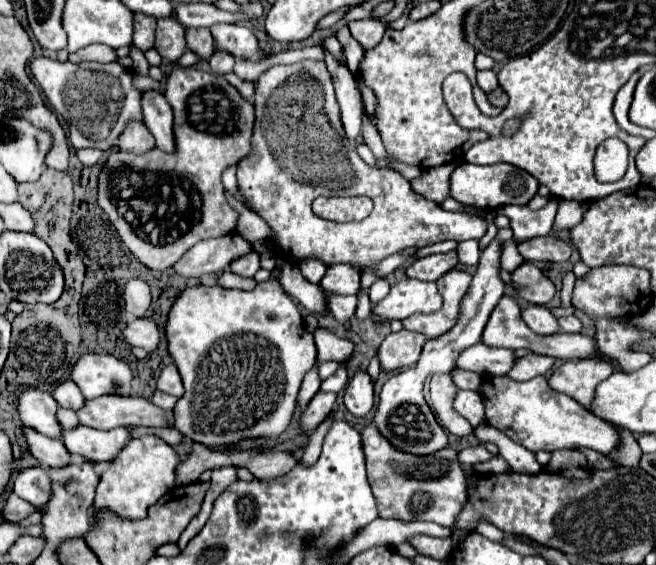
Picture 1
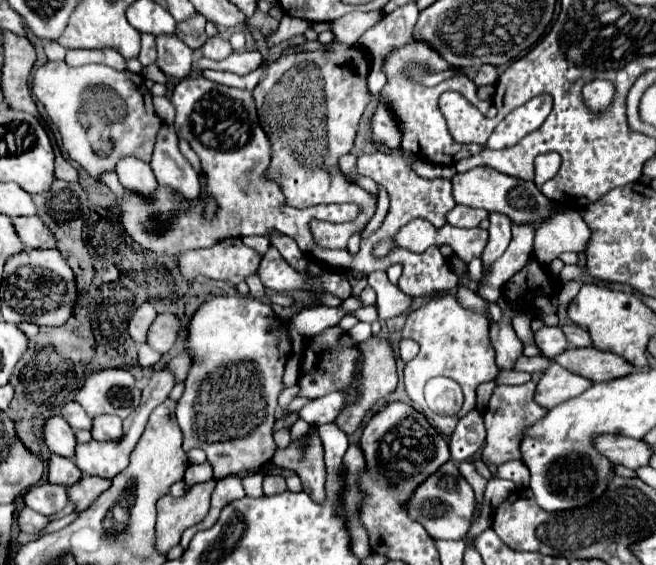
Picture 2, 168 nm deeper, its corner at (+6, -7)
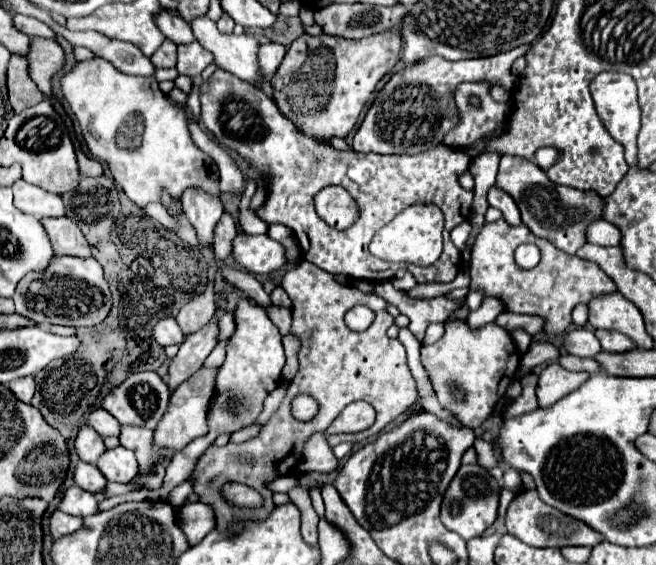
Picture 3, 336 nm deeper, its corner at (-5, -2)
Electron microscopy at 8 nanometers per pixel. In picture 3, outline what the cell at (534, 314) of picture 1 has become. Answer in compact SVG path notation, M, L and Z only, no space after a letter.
M573 328L563 334L563 346L569 354L581 356L581 358L593 358L599 350L601 344L595 338L595 334L589 328Z

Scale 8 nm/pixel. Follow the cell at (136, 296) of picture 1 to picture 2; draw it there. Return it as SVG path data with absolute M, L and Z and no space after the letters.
M144 305L144 307L138 307L130 319L130 325L128 325L128 333L130 337L136 341L136 343L146 343L146 333L150 329L150 325L154 323L156 319L156 311L152 305Z

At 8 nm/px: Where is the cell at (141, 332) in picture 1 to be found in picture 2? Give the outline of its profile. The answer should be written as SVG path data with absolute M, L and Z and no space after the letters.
M172 313L158 315L156 323L152 325L152 331L148 331L148 345L160 353L166 353L176 343L178 331L180 331L180 319L176 315Z

